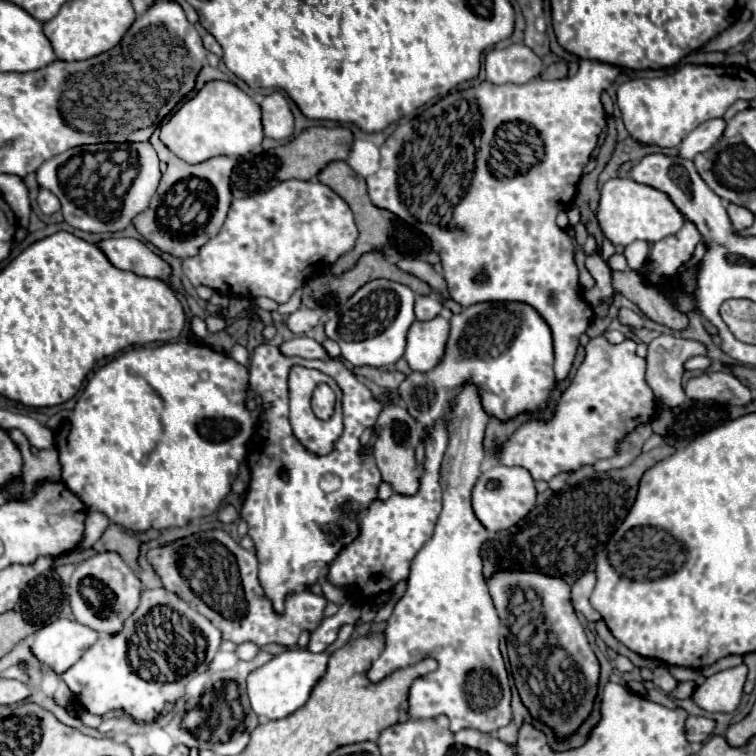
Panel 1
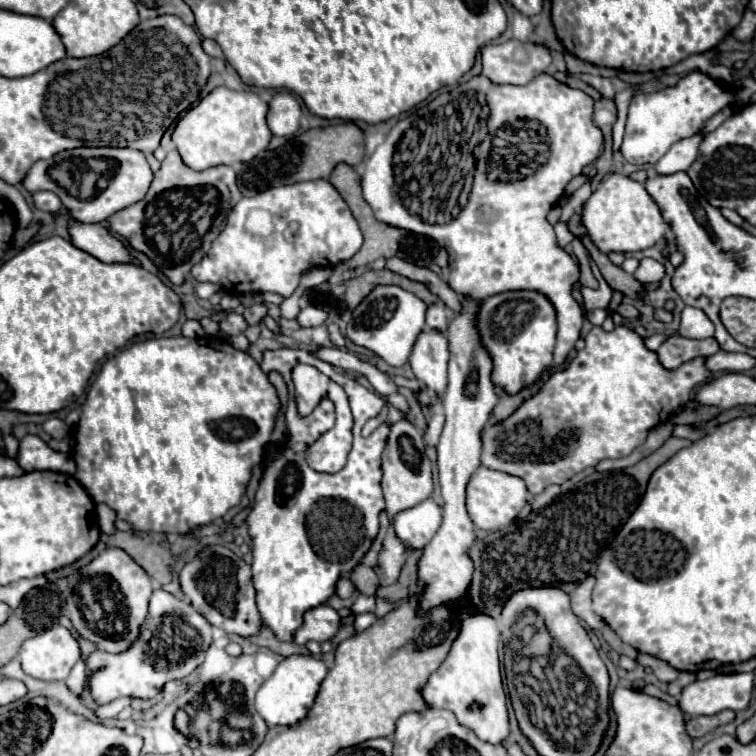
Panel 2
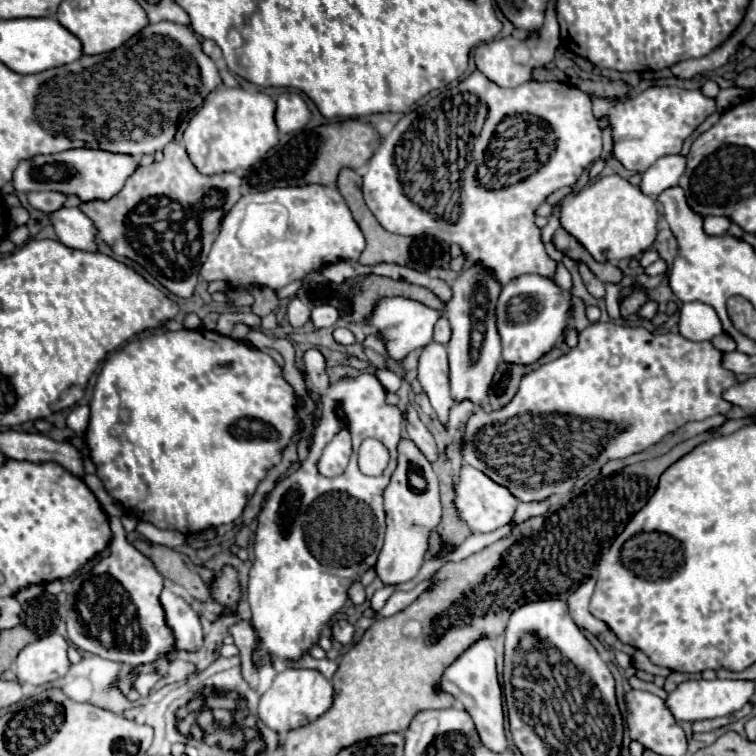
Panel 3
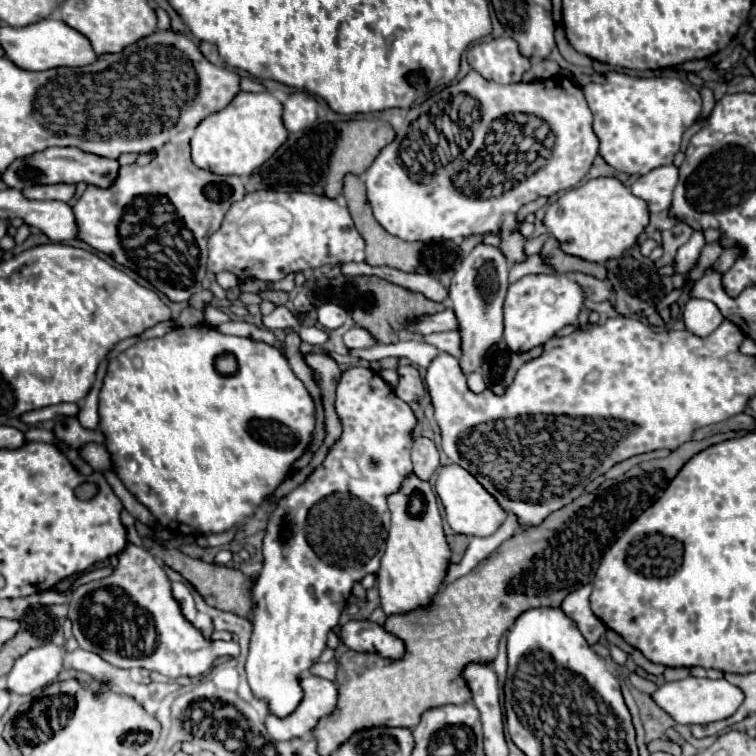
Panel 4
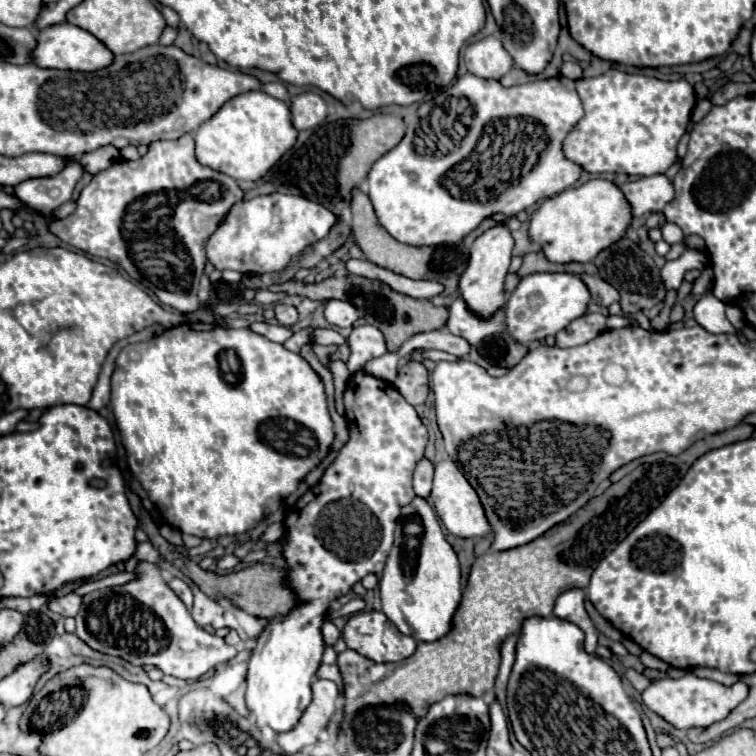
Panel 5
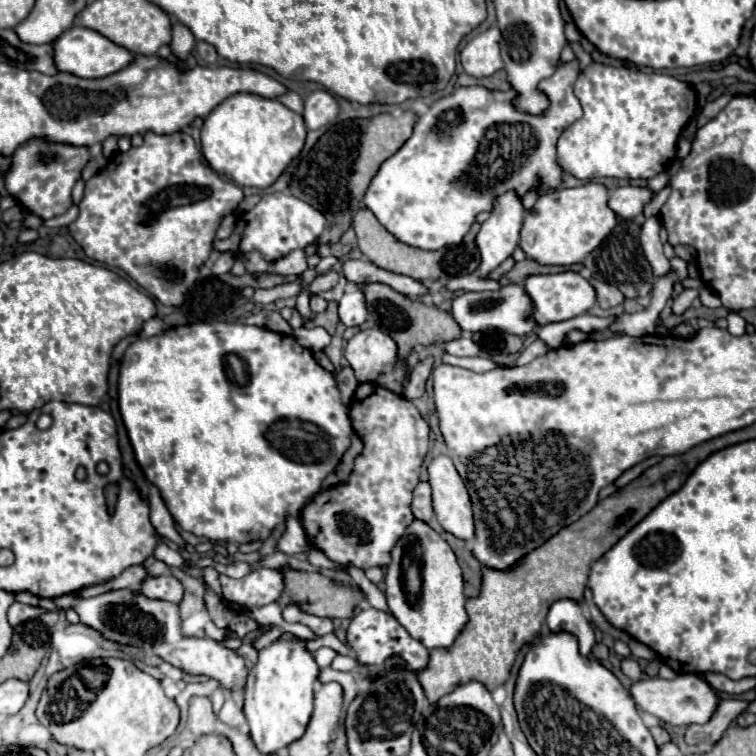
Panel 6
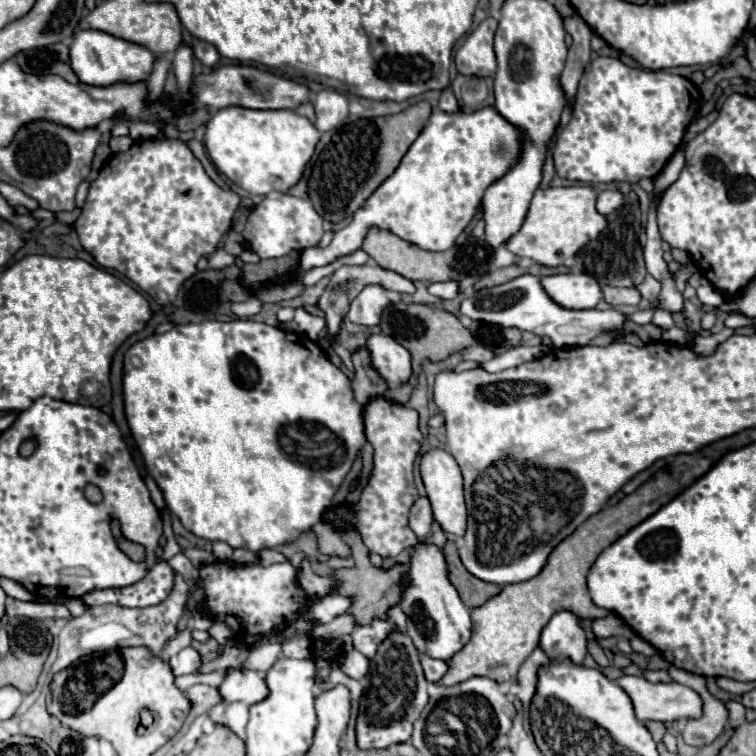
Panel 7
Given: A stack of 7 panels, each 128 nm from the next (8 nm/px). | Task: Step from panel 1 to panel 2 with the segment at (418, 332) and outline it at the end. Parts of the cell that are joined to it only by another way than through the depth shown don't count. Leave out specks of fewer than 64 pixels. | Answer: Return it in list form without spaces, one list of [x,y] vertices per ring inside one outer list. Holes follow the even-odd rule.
[[[424,330],[416,338],[410,366],[420,384],[436,394],[444,394],[448,380],[448,336],[446,332]]]

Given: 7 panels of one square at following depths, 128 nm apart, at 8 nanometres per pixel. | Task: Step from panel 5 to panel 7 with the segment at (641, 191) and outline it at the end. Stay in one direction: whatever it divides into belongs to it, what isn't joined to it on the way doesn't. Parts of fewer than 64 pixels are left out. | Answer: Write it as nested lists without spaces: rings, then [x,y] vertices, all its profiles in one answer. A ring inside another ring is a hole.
[[[604,190],[598,194],[596,208],[600,214],[610,214],[614,210],[620,210],[624,206],[624,194],[620,190]]]

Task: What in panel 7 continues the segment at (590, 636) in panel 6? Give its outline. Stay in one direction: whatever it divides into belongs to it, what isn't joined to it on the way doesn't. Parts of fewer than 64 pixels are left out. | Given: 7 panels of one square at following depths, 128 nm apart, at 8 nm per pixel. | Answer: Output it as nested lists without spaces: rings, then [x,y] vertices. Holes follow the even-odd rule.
[[[562,610],[542,630],[540,646],[550,658],[570,658],[574,664],[582,664],[586,656],[586,632],[574,612]]]

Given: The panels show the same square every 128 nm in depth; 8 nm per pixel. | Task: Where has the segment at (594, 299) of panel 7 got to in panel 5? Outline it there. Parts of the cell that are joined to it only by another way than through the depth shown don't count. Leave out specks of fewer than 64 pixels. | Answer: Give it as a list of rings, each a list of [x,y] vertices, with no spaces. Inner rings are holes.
[[[534,273],[524,276],[516,290],[510,294],[506,302],[506,324],[508,334],[520,342],[530,344],[530,340],[544,340],[546,336],[554,336],[564,330],[574,318],[580,318],[586,312],[590,300],[590,292],[586,284],[570,273]]]

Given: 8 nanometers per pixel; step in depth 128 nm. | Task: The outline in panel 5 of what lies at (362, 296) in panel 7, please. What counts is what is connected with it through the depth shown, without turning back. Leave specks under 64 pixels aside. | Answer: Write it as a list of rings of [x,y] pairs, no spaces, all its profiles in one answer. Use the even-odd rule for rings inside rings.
[[[328,300],[324,308],[324,318],[338,328],[350,328],[358,320],[358,310],[354,304],[344,300]]]

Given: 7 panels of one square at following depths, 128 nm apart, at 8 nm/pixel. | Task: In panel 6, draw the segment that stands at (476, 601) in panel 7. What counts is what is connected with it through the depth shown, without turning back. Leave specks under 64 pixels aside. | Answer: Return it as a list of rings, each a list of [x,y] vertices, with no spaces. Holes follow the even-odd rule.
[[[446,534],[446,542],[452,546],[456,558],[458,558],[458,564],[462,568],[462,574],[464,574],[464,592],[466,596],[478,596],[480,592],[480,562],[476,560],[476,556],[472,556],[472,550],[466,548],[466,542],[452,536],[452,534]]]

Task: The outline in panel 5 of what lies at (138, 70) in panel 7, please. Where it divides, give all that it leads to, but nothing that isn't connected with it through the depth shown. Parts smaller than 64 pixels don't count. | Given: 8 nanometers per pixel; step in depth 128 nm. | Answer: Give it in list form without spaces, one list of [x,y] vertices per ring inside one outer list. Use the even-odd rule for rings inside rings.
[[[54,24],[52,28],[42,28],[36,38],[36,48],[32,50],[32,62],[40,68],[60,68],[60,70],[80,70],[94,72],[106,68],[112,62],[112,52],[90,32],[74,24]]]

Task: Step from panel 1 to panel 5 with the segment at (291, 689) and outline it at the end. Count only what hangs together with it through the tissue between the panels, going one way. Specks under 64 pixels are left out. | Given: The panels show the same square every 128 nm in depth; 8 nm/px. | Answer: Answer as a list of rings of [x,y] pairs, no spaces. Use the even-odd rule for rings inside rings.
[[[316,680],[312,684],[312,702],[304,710],[304,716],[298,720],[296,728],[292,732],[278,732],[276,742],[278,746],[294,754],[306,744],[314,744],[318,738],[318,732],[328,724],[330,716],[336,712],[336,698],[338,698],[338,686],[330,680]]]

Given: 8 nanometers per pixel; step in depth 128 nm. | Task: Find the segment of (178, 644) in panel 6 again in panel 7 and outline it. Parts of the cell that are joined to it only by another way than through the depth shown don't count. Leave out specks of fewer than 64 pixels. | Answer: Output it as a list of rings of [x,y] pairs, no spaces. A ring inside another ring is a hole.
[[[226,668],[222,680],[222,698],[226,702],[244,702],[256,704],[266,698],[268,687],[266,673],[246,668]]]

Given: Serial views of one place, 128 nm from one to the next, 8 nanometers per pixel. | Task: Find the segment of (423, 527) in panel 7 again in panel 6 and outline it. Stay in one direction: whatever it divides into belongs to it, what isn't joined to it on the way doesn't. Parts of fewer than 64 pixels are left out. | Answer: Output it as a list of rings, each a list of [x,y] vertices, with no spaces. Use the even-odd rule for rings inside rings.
[[[418,482],[414,488],[414,502],[412,502],[412,512],[420,520],[430,520],[432,516],[432,500],[430,500],[430,484],[428,482]]]

